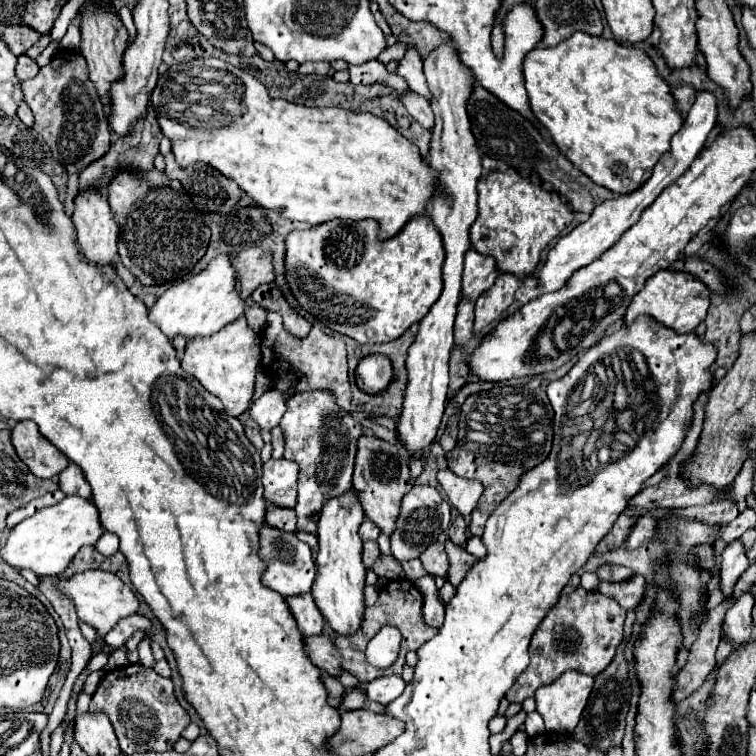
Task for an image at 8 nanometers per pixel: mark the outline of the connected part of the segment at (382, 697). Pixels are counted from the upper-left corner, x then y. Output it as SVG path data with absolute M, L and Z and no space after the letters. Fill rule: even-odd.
M383 675L371 683L367 683L367 699L377 703L391 703L395 701L405 689L405 681L399 675Z

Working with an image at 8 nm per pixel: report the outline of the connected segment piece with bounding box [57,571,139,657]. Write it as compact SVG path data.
M83 571L83 573L75 573L69 579L61 579L59 583L59 591L63 591L75 605L77 609L77 617L79 621L85 621L87 625L91 625L97 633L95 633L95 643L91 645L91 657L99 653L101 645L99 641L103 641L105 633L109 633L115 623L123 617L135 615L139 601L135 597L135 593L131 591L129 585L125 585L115 573L107 573L107 571Z

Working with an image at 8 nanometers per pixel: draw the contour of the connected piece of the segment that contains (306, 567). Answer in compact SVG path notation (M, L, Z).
M263 525L261 529L261 559L267 563L267 571L263 573L261 581L265 587L281 593L283 597L309 593L311 585L317 575L317 565L311 557L311 549L307 543L301 543L295 533L285 533L279 529L273 529L269 525Z

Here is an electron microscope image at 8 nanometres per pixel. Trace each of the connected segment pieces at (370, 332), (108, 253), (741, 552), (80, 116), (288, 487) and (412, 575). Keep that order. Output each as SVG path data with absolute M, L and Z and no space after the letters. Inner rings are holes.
M427 215L413 217L393 239L379 241L377 233L377 223L373 219L359 223L337 219L305 231L295 231L287 235L285 241L287 281L299 305L331 331L347 335L361 345L389 343L401 337L401 333L405 333L413 323L419 323L421 317L425 317L443 289L441 265L445 251L441 245L441 235Z
M85 189L79 191L75 197L75 207L73 207L73 225L75 225L75 233L77 233L77 241L81 243L81 251L85 255L85 259L93 261L93 263L115 263L117 259L117 235L119 235L119 227L113 219L113 211L109 201L97 191L97 189Z
M733 541L725 551L723 551L723 561L719 567L719 577L721 577L721 593L725 599L733 597L733 587L741 573L749 567L749 559L745 555L745 549L741 541Z
M57 51L51 63L43 67L37 77L21 83L21 91L33 111L33 129L43 137L53 157L67 169L67 173L85 169L109 151L111 131L107 115L87 77L87 63L79 53Z
M287 459L267 461L263 465L263 487L265 499L275 507L293 509L297 503L297 473L299 465Z
M419 558L401 562L406 578L412 582L428 575Z

